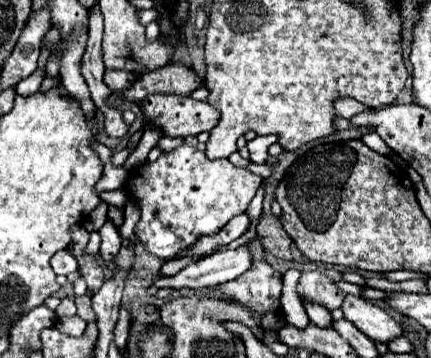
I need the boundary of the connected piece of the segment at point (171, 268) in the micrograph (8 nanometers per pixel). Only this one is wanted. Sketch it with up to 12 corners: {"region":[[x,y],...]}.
{"region":[[185,256],[178,260],[168,260],[160,272],[173,276],[191,262],[205,256]]}

